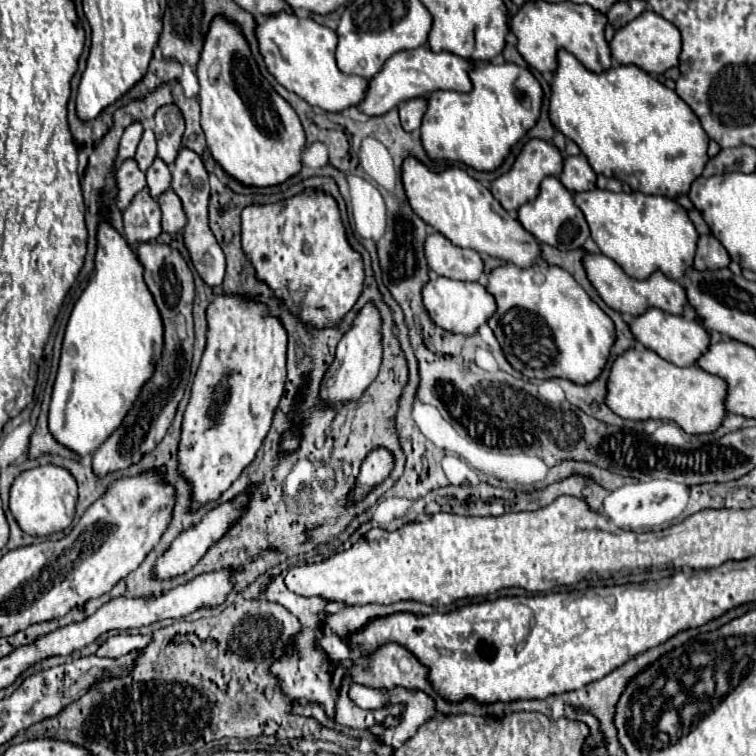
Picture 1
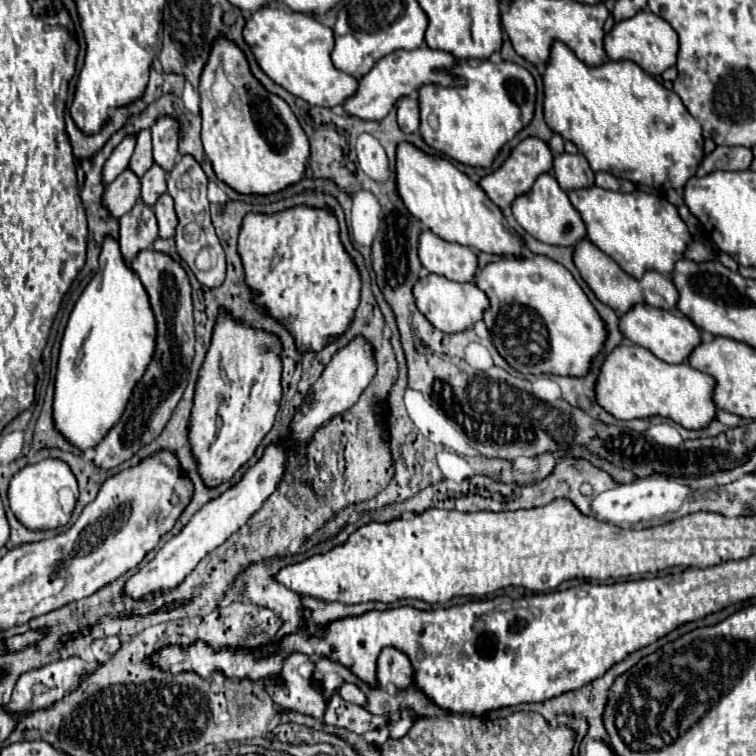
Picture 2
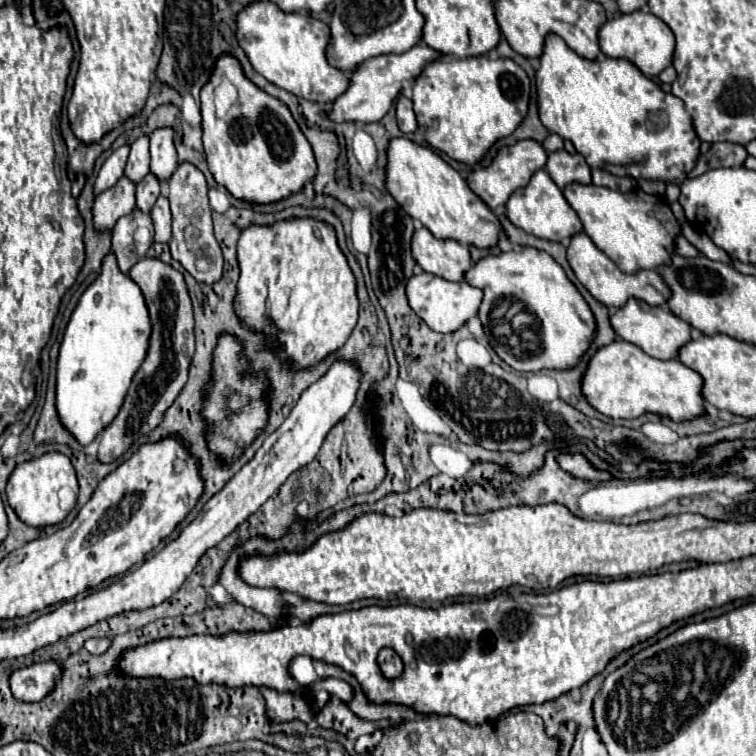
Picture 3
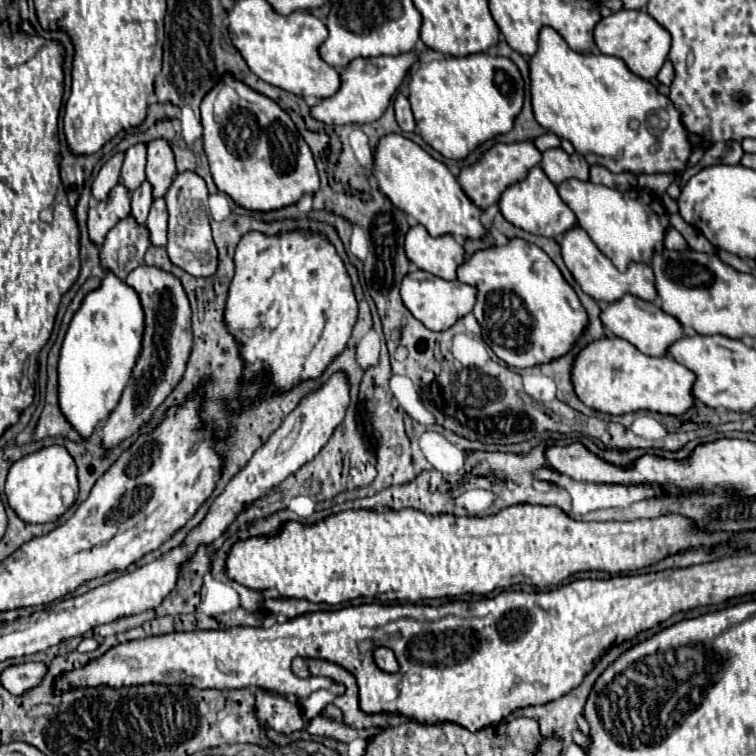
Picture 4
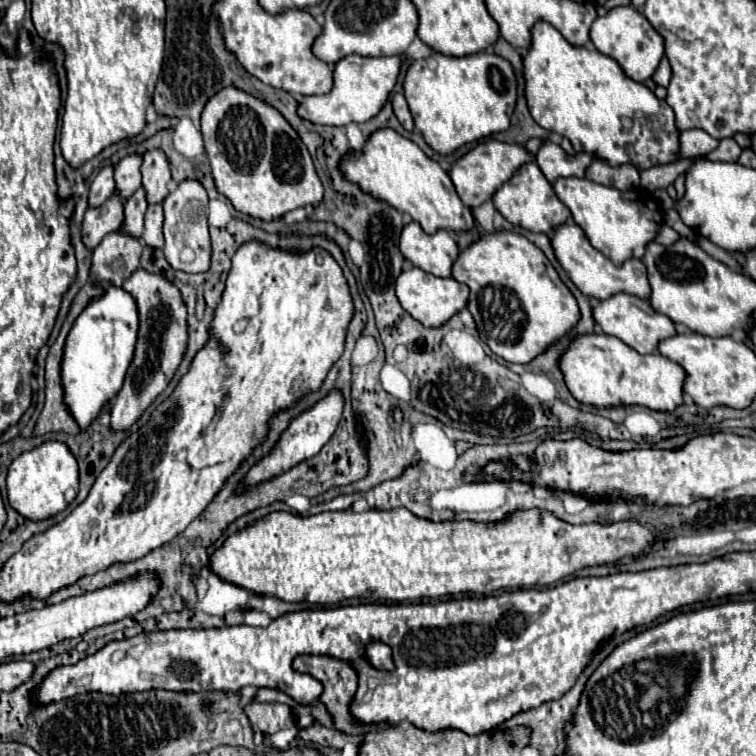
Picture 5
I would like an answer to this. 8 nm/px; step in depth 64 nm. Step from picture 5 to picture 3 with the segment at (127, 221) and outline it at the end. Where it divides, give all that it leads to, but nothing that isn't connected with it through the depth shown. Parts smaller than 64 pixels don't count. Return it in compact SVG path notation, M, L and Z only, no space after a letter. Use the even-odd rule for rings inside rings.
M148 174L148 176L136 186L136 208L138 208L140 212L148 214L158 196L160 196L160 184L158 184L158 180L156 180L152 174Z

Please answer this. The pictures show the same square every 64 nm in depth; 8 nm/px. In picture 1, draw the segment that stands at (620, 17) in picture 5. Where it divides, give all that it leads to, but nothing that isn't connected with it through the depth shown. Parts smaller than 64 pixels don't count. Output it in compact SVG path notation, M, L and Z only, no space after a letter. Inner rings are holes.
M644 10L638 18L618 28L610 42L612 58L618 64L634 64L648 74L664 74L668 68L678 66L680 48L682 48L682 42L680 42L678 28L652 10Z

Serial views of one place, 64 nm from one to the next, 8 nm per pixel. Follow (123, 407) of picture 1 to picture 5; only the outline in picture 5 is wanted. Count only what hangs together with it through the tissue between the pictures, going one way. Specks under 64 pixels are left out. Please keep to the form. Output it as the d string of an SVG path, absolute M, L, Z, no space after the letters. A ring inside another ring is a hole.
M110 286L102 298L92 300L86 310L76 318L64 348L62 358L62 382L64 382L64 400L74 420L84 430L90 426L108 400L116 398L124 374L132 360L132 348L136 344L138 332L138 312L132 296L122 288Z

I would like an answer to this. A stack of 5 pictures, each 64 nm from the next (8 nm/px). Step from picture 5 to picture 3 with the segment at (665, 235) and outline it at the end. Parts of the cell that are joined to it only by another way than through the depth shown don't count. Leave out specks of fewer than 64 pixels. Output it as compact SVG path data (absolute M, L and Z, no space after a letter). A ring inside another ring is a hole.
M678 234L678 236L674 238L674 250L676 250L676 254L680 254L680 256L698 256L698 250L696 250L682 234Z

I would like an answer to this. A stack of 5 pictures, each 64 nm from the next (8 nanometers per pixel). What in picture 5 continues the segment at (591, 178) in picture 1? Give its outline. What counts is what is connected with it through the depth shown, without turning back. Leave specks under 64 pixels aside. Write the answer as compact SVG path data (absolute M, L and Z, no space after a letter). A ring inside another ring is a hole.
M542 140L542 146L536 154L536 164L542 170L542 174L554 182L558 176L584 176L586 166L594 160L594 154L582 152L576 156L566 154L558 144L552 140Z

